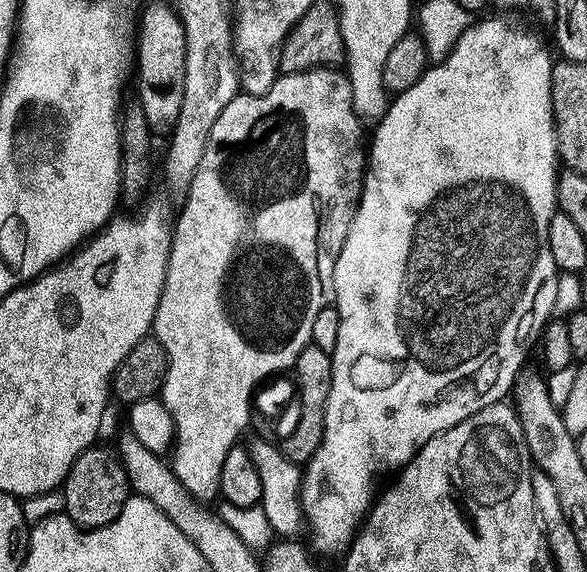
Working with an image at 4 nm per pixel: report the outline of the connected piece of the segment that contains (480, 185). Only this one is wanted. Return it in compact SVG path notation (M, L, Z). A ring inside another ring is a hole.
M482 19L479 23L477 20L477 22L462 34L458 44L454 46L454 50L445 59L441 60L437 65L427 66L420 79L411 88L395 94L392 102L386 108L385 115L377 120L375 127L378 128L374 131L374 140L369 140L368 143L368 166L362 185L362 200L358 202L358 212L354 214L354 220L348 229L348 237L340 249L340 257L336 257L332 303L333 306L338 308L340 337L336 337L336 349L332 353L334 360L332 389L328 393L328 405L326 406L324 421L322 422L324 433L322 434L322 440L316 449L316 453L304 465L302 472L302 513L305 522L308 524L308 531L310 527L311 533L314 534L314 547L322 555L334 555L337 551L342 553L349 548L354 535L354 530L352 531L352 529L357 519L359 518L359 522L372 506L370 482L373 481L374 475L380 474L381 471L395 470L394 472L397 472L418 454L418 450L425 443L432 441L432 437L444 433L444 429L452 429L452 425L456 425L460 421L472 417L472 413L476 413L488 405L503 402L511 394L514 378L524 370L525 363L522 362L525 361L526 354L530 351L530 346L533 343L535 346L542 328L546 326L548 320L555 314L554 302L558 299L558 278L560 278L560 272L556 261L552 261L552 249L548 249L548 221L552 221L558 201L556 197L556 181L558 180L560 170L560 160L558 157L558 142L554 136L554 114L552 113L552 101L550 100L550 68L552 66L552 58L550 59L551 48L548 46L548 43L547 47L545 41L536 32L525 31L524 28L517 27L514 23L505 23L502 19Z

